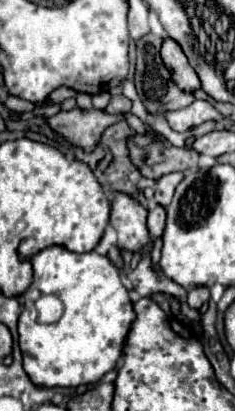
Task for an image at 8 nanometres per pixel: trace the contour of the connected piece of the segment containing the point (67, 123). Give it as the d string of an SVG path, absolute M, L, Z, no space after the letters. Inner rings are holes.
M71 110L71 112L59 112L51 118L47 118L49 126L61 134L67 142L71 142L73 146L85 150L85 152L93 152L93 144L97 144L97 140L101 140L101 132L105 132L105 128L109 128L111 124L123 120L123 114L115 114L109 116L101 110Z

